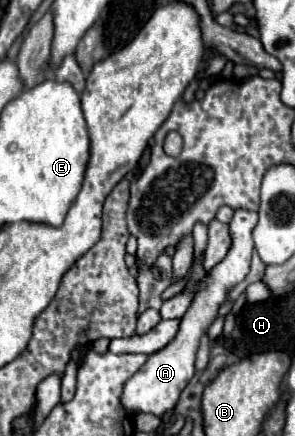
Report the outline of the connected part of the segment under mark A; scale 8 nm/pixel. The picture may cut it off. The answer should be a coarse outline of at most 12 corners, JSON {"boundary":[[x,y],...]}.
{"boundary":[[254,211],[230,221],[232,247],[178,335],[126,381],[120,405],[162,417],[194,375],[200,337],[250,271]]}

